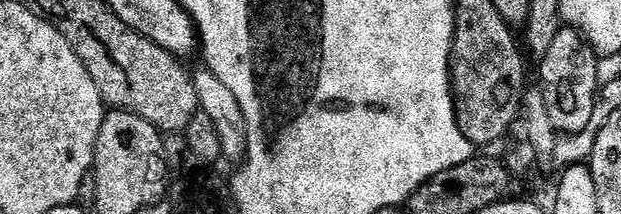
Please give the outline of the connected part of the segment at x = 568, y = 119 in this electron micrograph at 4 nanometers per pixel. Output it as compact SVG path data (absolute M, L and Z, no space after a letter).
M562 27L552 42L548 53L540 59L538 69L540 88L547 107L548 117L558 135L584 131L596 117L596 98L600 93L598 81L600 58L595 46L582 38L582 34Z

